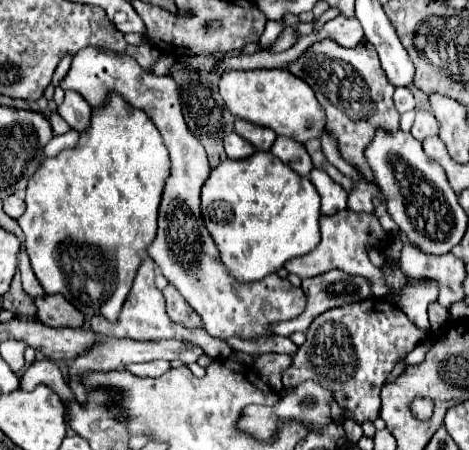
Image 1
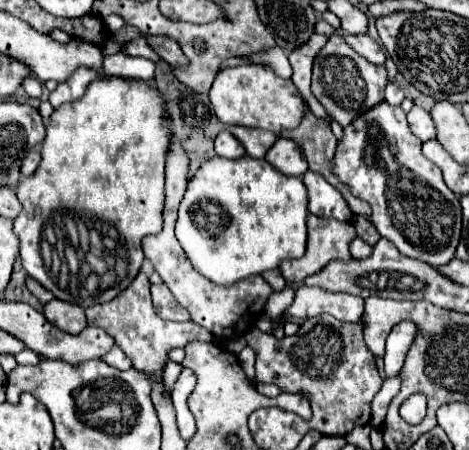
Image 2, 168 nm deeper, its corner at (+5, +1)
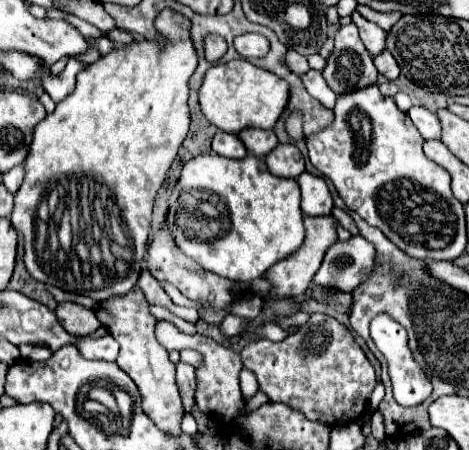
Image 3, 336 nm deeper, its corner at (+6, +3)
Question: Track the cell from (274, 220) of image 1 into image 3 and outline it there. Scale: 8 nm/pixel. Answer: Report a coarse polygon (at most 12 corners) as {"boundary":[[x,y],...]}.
{"boundary":[[236,134],[182,166],[168,230],[248,284],[304,240],[296,180]]}

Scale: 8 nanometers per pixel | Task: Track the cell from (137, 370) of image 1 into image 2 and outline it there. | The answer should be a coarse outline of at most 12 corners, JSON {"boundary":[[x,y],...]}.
{"boundary":[[115,346],[103,360],[117,370],[133,368],[119,346]]}

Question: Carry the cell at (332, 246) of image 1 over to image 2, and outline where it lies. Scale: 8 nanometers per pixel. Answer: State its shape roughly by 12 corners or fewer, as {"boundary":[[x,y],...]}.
{"boundary":[[309,214],[305,256],[279,266],[287,284],[351,258],[351,222]]}

